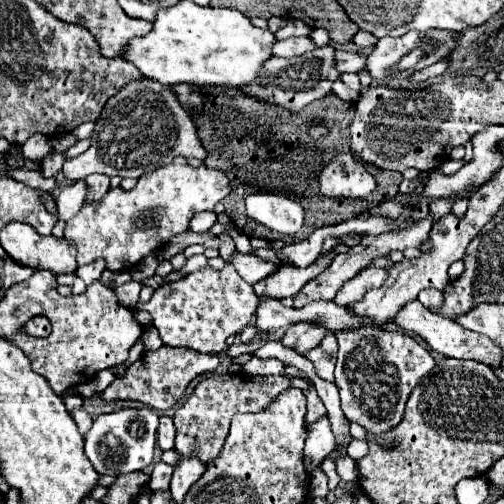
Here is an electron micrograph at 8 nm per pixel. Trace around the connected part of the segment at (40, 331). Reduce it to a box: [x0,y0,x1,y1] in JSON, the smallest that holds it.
[24,316,50,338]

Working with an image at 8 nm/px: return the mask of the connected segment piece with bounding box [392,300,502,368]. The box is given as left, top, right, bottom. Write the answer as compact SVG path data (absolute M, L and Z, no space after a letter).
M412 300L408 304L404 304L398 314L392 318L392 322L396 326L400 326L402 330L406 332L414 332L418 336L422 336L426 340L426 344L442 354L442 356L448 356L448 358L466 358L466 360L476 360L476 362L482 362L490 368L498 368L502 364L502 350L492 344L490 338L478 334L478 332L470 332L466 328L462 328L458 322L450 320L450 318L444 318L444 316L438 316L438 314L432 314L428 308L424 308L420 304L420 300Z

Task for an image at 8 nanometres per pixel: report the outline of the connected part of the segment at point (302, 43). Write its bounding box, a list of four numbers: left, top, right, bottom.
[272,36,314,58]

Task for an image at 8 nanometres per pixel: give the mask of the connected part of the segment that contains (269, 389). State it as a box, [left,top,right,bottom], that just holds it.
[174,364,326,466]

